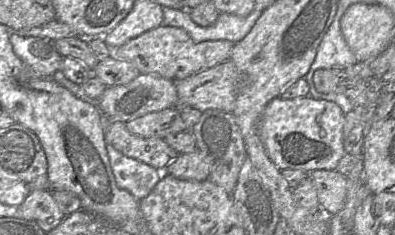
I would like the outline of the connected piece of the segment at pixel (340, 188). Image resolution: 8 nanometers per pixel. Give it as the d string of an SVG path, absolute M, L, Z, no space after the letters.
M314 170L308 172L318 193L320 206L335 215L344 206L347 193L347 180L337 170Z

